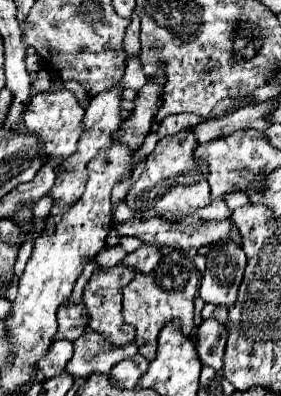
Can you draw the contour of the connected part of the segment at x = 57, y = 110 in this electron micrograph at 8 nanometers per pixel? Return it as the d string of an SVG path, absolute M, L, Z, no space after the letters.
M57 88L57 90L39 92L33 98L29 98L23 114L23 124L27 132L39 138L47 156L55 160L63 160L71 156L77 148L77 142L83 134L83 114L85 114L85 108L77 102L75 94L67 88Z

